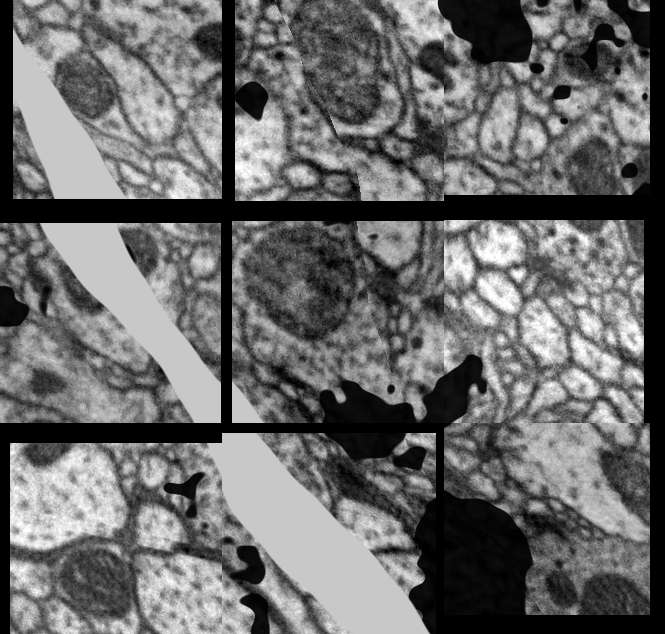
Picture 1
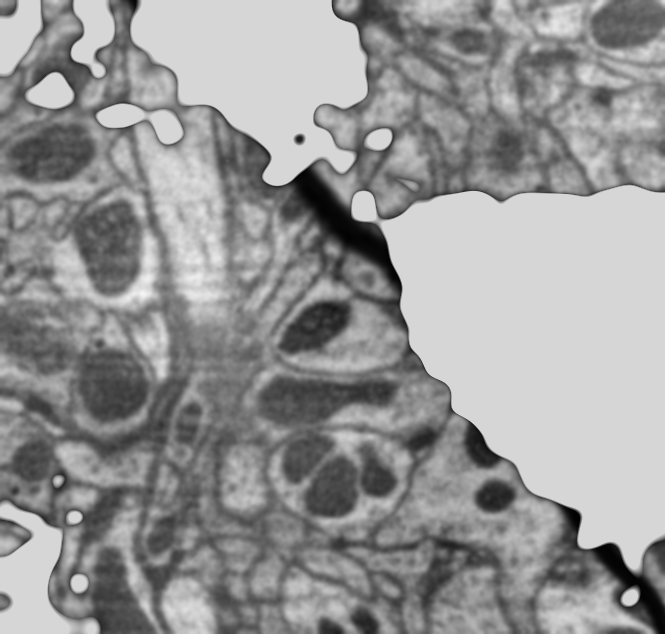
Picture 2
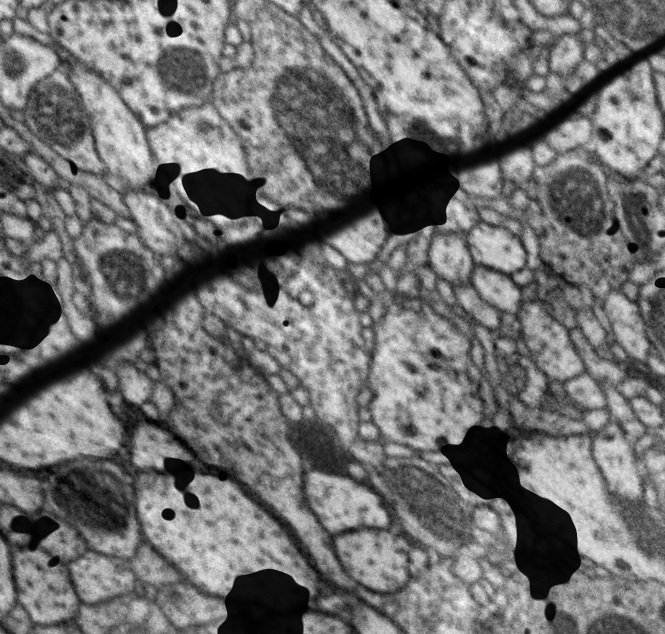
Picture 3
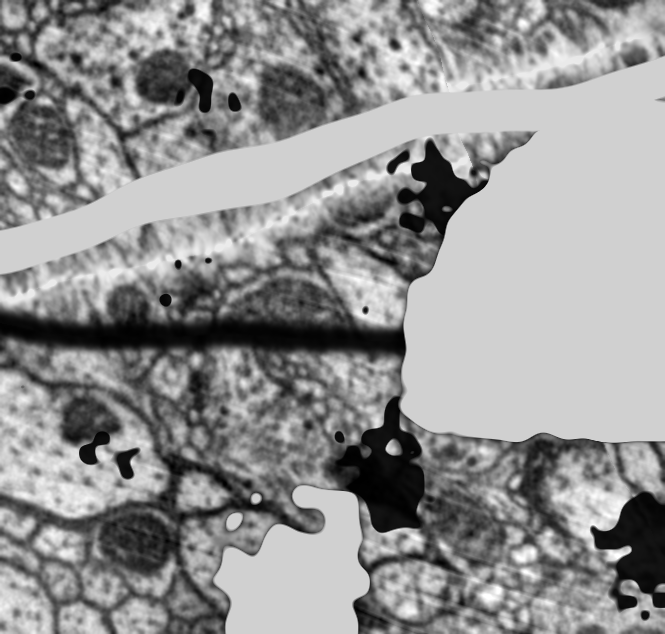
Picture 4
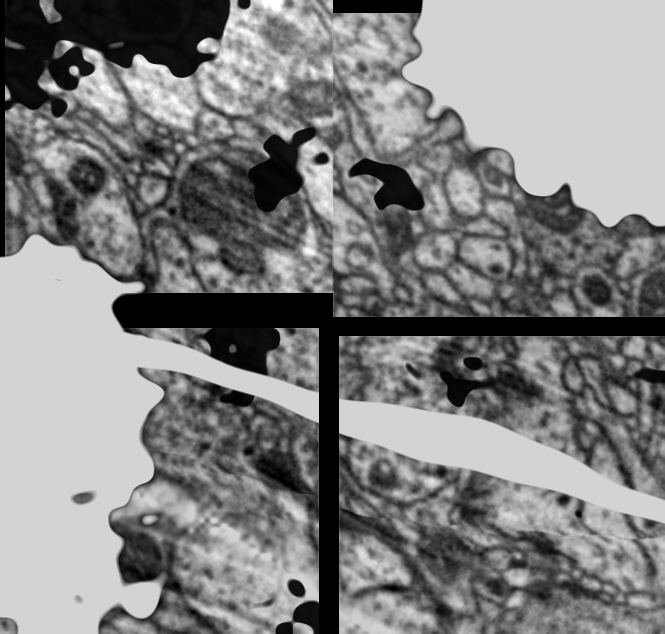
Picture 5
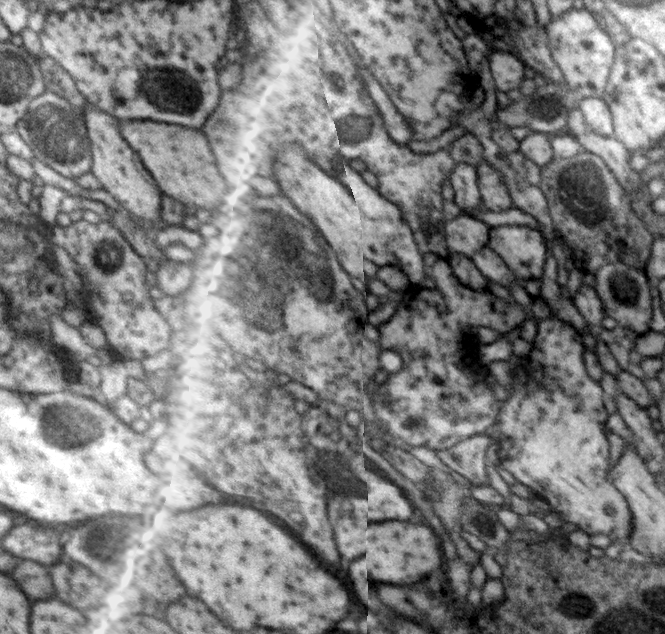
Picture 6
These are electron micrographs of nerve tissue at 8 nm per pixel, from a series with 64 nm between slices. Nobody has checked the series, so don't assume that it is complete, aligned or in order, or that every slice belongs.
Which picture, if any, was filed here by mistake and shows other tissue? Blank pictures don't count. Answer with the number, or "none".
2

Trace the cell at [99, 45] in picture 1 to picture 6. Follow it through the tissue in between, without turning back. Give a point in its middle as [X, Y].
[120, 169]

